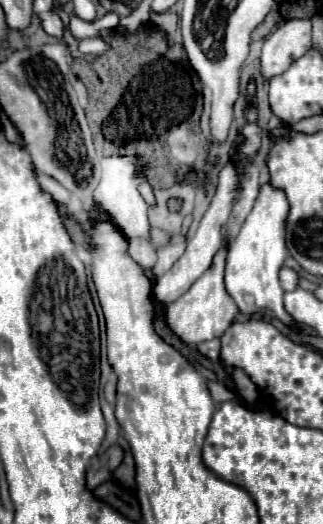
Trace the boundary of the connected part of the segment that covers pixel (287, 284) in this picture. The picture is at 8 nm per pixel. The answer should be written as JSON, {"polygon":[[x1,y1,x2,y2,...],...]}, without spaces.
{"polygon":[[281,268,279,280,281,280,283,290,295,290,297,288,297,272,291,268]]}

